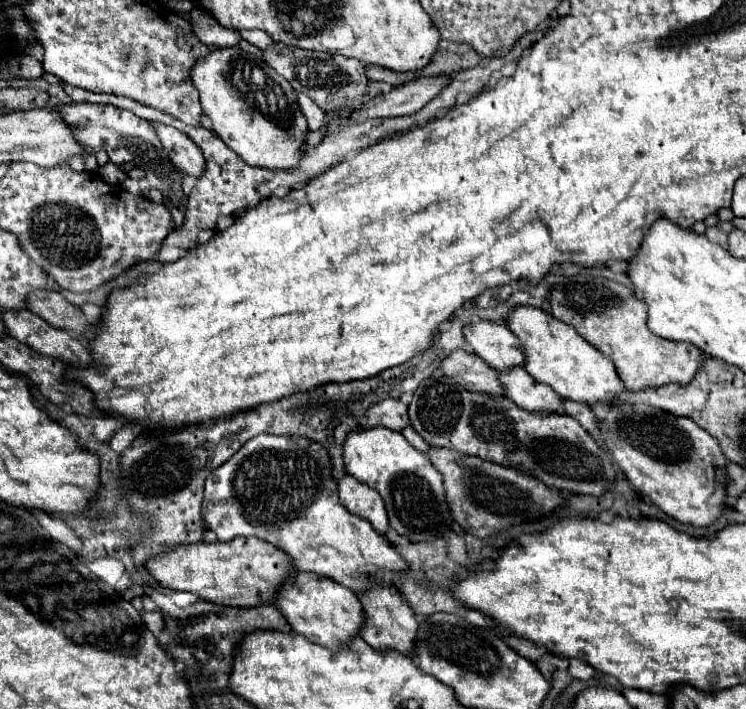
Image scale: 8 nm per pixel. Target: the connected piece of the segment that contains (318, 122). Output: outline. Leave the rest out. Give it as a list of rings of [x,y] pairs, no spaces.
[[[296,93],[296,97],[298,97],[298,105],[300,105],[300,113],[306,117],[306,121],[308,121],[308,129],[310,131],[318,131],[320,127],[322,127],[322,123],[324,123],[324,111],[310,99],[310,97],[306,97],[306,95],[302,95],[302,93]]]

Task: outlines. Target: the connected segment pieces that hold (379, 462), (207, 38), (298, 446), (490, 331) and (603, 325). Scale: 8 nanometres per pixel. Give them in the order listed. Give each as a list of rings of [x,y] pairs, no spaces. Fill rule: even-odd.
[[[384,427],[350,431],[344,439],[344,467],[352,477],[380,493],[390,527],[410,541],[434,541],[450,529],[452,517],[448,513],[442,477],[428,463],[428,457],[414,449],[402,433]]]
[[[196,7],[190,13],[190,23],[192,23],[192,33],[198,37],[198,41],[214,47],[234,47],[240,43],[240,33],[232,29],[224,29],[222,25],[216,23],[212,15],[208,15],[204,9]]]
[[[258,435],[208,475],[202,519],[206,527],[216,533],[218,541],[230,541],[234,537],[268,541],[286,553],[296,571],[336,577],[336,581],[354,593],[366,589],[368,577],[392,587],[394,573],[404,571],[406,561],[368,521],[338,503],[336,481],[330,469],[330,457],[318,443]]]
[[[480,319],[476,323],[464,325],[462,333],[464,341],[472,347],[472,353],[476,353],[494,369],[510,369],[512,365],[524,363],[520,343],[504,325]]]
[[[572,275],[564,283],[556,283],[548,295],[550,315],[572,325],[592,347],[612,359],[620,381],[626,389],[660,387],[666,383],[688,385],[702,363],[702,351],[690,343],[664,341],[648,333],[644,303],[632,289],[604,277]]]

